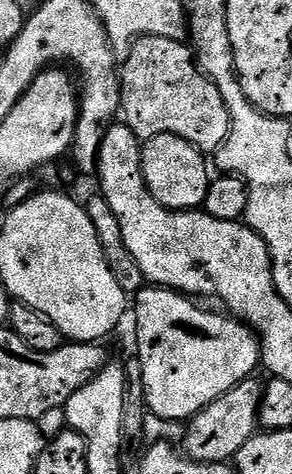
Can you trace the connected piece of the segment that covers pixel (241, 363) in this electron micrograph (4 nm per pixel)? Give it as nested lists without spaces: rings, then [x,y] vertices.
[[[146,285],[137,292],[137,349],[135,355],[143,365],[143,385],[148,410],[161,419],[192,420],[204,407],[211,405],[244,379],[250,378],[261,363],[261,345],[253,330],[240,319],[217,311],[196,307],[181,291]]]

